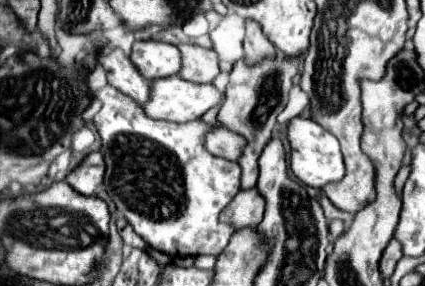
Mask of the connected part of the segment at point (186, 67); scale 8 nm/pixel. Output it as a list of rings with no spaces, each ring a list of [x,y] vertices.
[[[178,44],[182,54],[182,70],[178,72],[180,78],[192,82],[214,82],[220,74],[220,64],[214,50],[194,46],[194,44]]]

